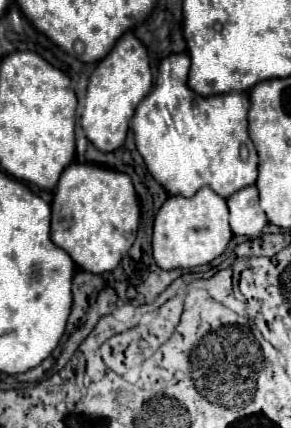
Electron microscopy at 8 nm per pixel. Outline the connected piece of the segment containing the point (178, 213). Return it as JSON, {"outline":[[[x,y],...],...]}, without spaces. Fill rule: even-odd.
{"outline":[[[200,189],[198,193],[194,193],[194,197],[168,197],[160,207],[154,219],[152,255],[160,269],[190,269],[206,265],[222,255],[230,239],[232,231],[228,225],[226,199],[218,197],[218,193],[214,193],[212,189]]]}

